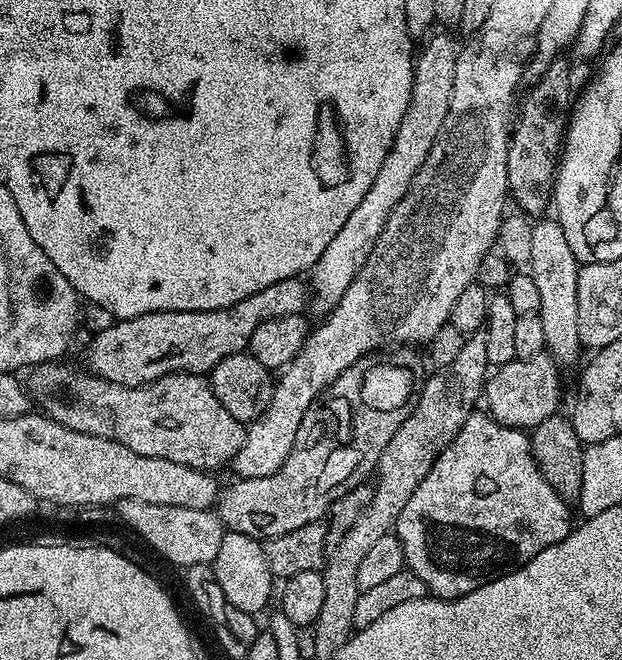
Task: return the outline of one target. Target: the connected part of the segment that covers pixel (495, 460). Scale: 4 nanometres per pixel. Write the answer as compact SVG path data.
M476 410L469 416L468 421L462 426L462 430L458 430L456 437L441 450L440 457L426 474L424 481L416 487L414 494L410 494L410 502L406 502L406 506L402 506L402 514L398 514L396 519L394 535L401 542L407 571L418 574L418 578L422 578L422 582L433 597L442 600L456 600L460 596L470 594L470 590L478 590L478 586L485 580L497 580L500 576L518 570L526 562L530 562L530 558L542 554L542 550L566 539L574 527L574 519L572 520L571 514L568 513L568 508L570 508L569 501L563 500L554 490L554 486L550 486L550 482L546 482L546 478L542 478L532 457L532 442L529 433L522 428L511 428L500 424L493 416L489 416L487 411Z

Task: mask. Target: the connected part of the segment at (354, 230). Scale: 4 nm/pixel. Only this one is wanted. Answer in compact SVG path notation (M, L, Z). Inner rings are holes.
M440 30L440 33L438 32L429 35L423 41L423 44L425 43L424 49L421 52L419 49L418 55L415 57L416 69L414 70L414 82L410 94L410 106L406 106L406 114L402 114L402 122L398 124L398 134L386 154L386 162L382 162L382 170L378 170L370 190L366 190L366 198L362 198L362 202L358 202L354 214L350 214L350 218L346 218L342 230L338 230L338 234L334 234L334 242L330 242L330 246L326 246L326 250L322 250L322 258L318 258L314 269L316 277L310 280L310 288L314 293L314 308L316 304L320 314L327 314L336 307L342 294L346 294L350 282L354 282L354 278L360 273L361 266L366 262L370 250L374 250L394 206L398 206L398 202L402 202L405 194L412 189L412 183L422 166L422 162L426 162L426 156L430 154L430 150L442 130L442 122L446 122L446 110L450 110L450 94L454 94L454 66L456 65L458 44L455 44L444 33L447 31Z

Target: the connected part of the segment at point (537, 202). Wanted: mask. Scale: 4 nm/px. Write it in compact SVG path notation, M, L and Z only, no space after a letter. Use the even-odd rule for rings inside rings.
M558 58L545 72L539 73L538 79L540 80L537 82L536 85L533 86L532 89L529 90L528 93L524 96L524 101L520 104L520 117L515 117L514 120L514 127L511 129L510 132L510 139L508 142L508 161L506 162L506 174L508 175L508 191L510 193L511 199L514 201L516 199L516 204L521 213L527 214L529 217L532 218L540 218L545 215L544 212L547 210L549 211L550 205L553 203L554 200L554 185L556 182L556 169L558 167L558 157L561 155L562 152L562 143L564 141L564 136L566 133L566 125L569 123L570 120L570 105L573 103L574 100L574 92L572 96L572 80L568 77L568 64L564 61L564 58Z

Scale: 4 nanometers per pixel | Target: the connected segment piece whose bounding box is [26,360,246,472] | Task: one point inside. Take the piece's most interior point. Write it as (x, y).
(176, 417)

